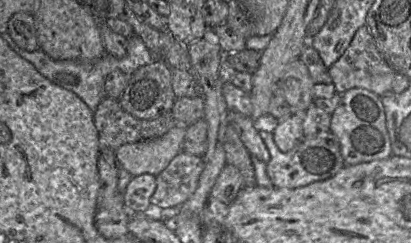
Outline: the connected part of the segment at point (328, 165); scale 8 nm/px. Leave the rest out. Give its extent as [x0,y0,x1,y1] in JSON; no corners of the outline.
[259,130,345,187]

